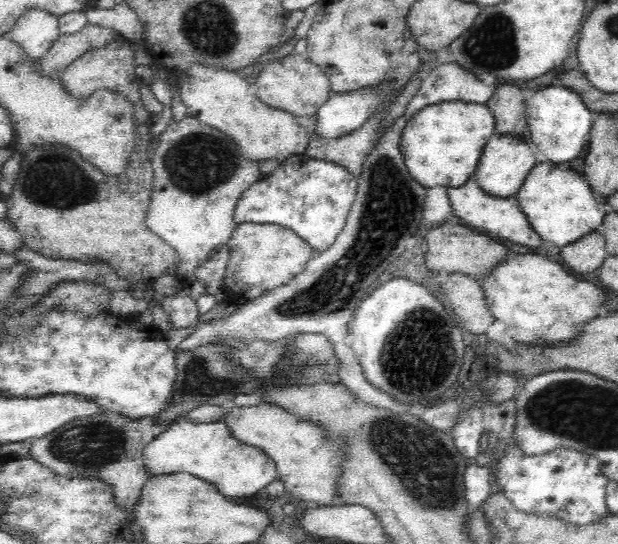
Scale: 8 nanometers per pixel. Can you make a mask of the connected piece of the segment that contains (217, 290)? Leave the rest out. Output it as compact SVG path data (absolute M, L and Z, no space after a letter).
M228 243L224 244L212 258L196 268L196 280L206 285L206 292L212 295L218 303L229 299L223 293L223 278L226 262L228 262Z

